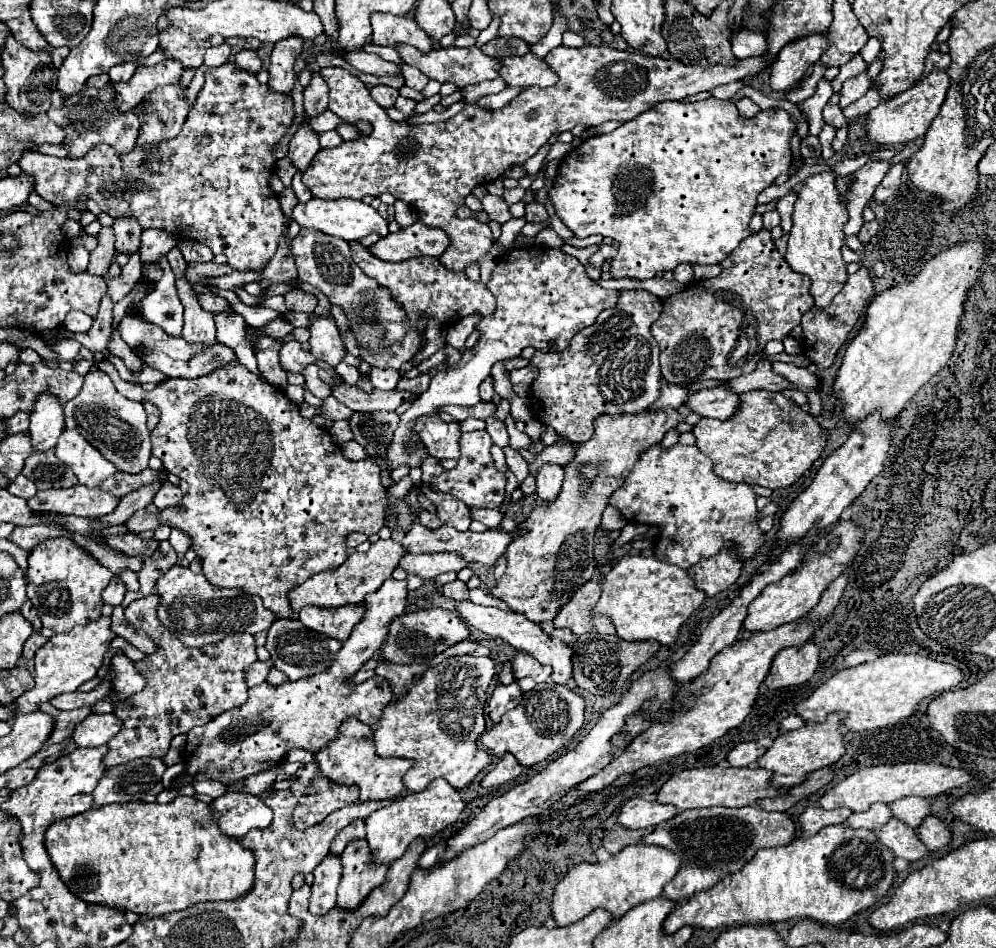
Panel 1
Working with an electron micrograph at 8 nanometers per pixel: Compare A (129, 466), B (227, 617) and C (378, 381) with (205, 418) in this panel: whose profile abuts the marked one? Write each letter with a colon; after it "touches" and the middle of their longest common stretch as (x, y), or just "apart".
A: touches (116, 388)
B: touches (241, 590)
C: apart

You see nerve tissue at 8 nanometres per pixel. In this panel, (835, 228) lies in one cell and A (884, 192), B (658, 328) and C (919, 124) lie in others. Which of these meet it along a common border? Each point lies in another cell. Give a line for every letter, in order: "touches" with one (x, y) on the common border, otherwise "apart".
A: apart
B: touches (804, 275)
C: apart

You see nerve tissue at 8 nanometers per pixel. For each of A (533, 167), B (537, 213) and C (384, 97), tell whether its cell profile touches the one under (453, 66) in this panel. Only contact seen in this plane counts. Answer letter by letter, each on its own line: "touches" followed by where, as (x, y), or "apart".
A: apart
B: apart
C: apart

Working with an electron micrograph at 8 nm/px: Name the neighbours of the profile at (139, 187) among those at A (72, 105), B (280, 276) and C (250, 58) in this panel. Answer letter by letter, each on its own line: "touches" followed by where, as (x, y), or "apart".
A: touches (98, 144)
B: touches (274, 254)
C: touches (242, 68)

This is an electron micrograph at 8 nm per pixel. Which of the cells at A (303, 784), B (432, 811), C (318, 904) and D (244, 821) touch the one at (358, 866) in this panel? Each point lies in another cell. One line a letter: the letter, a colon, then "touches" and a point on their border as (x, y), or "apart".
A: apart
B: touches (370, 854)
C: touches (340, 879)
D: apart

